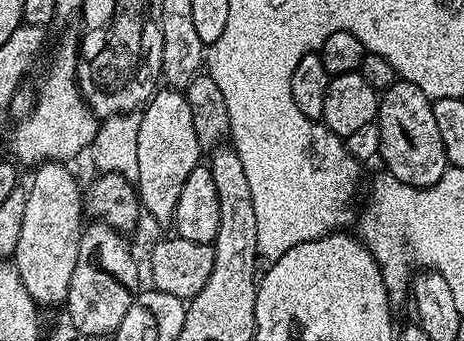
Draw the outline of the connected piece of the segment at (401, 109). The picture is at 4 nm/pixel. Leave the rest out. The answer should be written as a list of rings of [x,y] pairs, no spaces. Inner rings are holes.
[[[401,78],[395,79],[394,85],[381,93],[376,123],[379,128],[377,155],[386,163],[385,171],[389,175],[413,188],[427,188],[440,182],[448,167],[446,151],[444,142],[440,138],[440,129],[436,126],[433,103],[426,97],[424,90],[420,90],[420,86]]]

